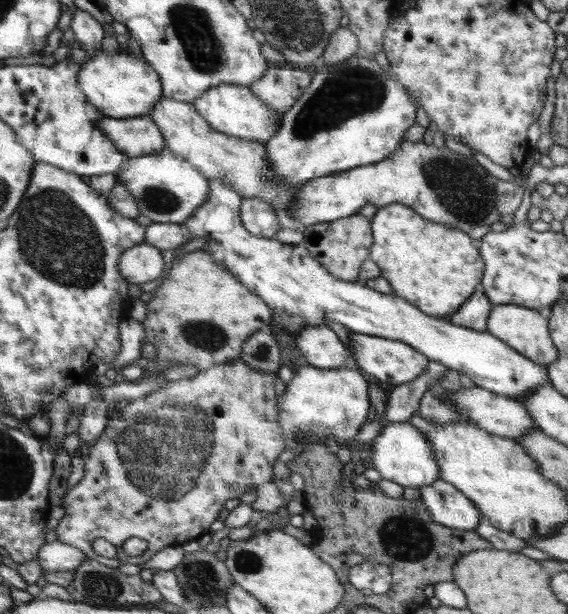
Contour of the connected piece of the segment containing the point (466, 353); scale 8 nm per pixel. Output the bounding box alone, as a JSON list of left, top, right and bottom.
[182,179,549,398]

